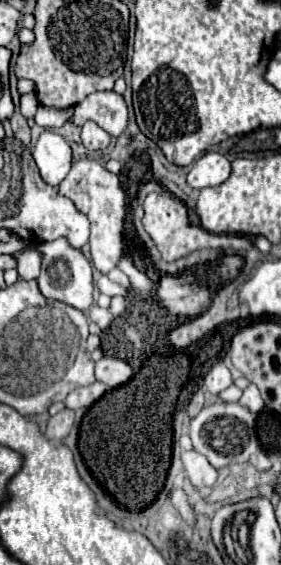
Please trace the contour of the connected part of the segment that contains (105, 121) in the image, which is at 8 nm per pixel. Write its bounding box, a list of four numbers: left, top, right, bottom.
[68,92,128,138]

